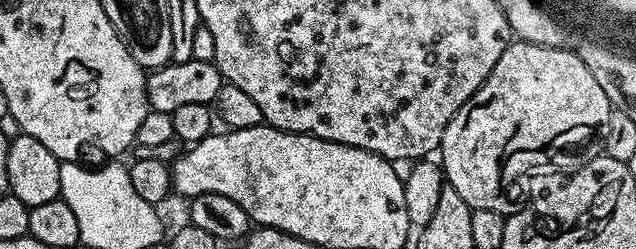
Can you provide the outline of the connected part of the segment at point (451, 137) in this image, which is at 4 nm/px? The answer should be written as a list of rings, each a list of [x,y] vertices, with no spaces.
[[[511,42],[478,92],[456,112],[452,121],[448,121],[440,148],[442,174],[449,187],[456,189],[470,208],[507,212],[509,208],[503,189],[529,167],[542,167],[551,162],[556,167],[577,169],[595,162],[603,154],[611,101],[581,57],[573,50],[566,50],[570,49]]]

